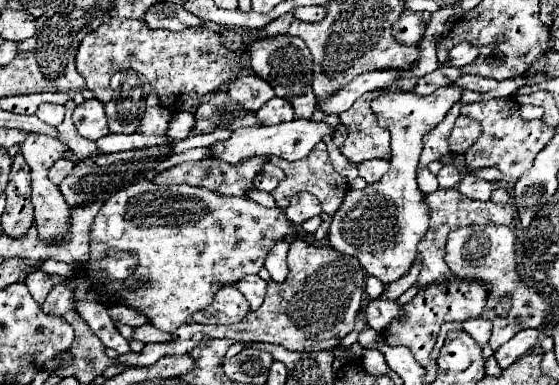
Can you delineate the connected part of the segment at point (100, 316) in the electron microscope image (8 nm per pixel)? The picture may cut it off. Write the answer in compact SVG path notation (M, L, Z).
M77 301L77 313L87 321L87 325L93 329L93 333L103 341L105 347L115 349L117 353L129 353L129 343L123 339L123 335L117 331L115 323L111 321L107 307L99 303L79 303Z

